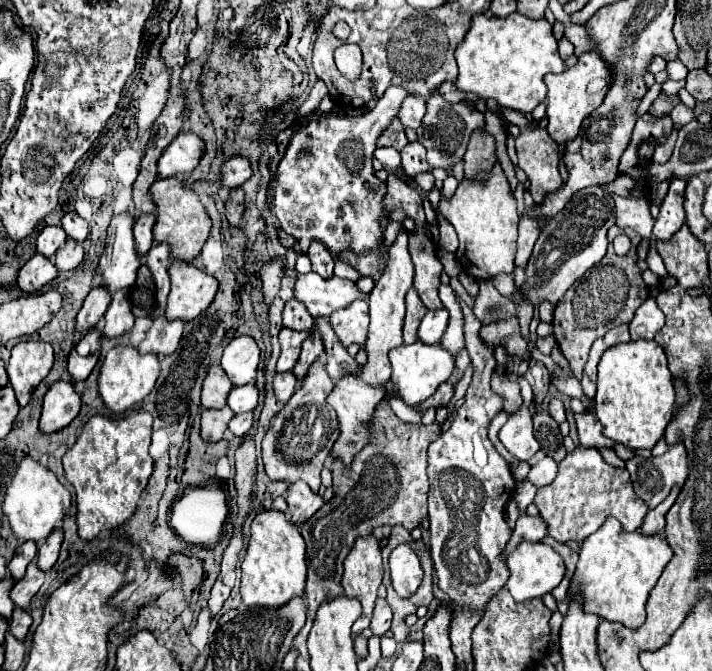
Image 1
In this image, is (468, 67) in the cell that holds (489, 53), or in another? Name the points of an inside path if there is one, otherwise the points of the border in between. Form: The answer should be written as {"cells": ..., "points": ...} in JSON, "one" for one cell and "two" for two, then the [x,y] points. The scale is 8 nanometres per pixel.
{"cells":"one","points":[[472,68]]}

